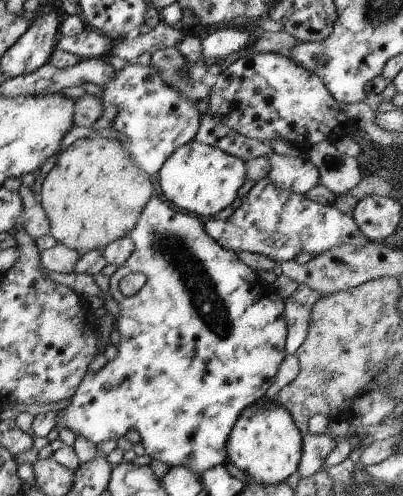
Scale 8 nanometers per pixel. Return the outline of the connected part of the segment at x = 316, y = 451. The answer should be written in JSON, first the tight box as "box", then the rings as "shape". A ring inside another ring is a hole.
{"box":[296,432,334,477],"shape":[[[327,432],[321,434],[305,434],[302,437],[300,448],[300,461],[296,470],[301,477],[311,476],[324,467],[325,457],[334,445],[331,435]]]}

